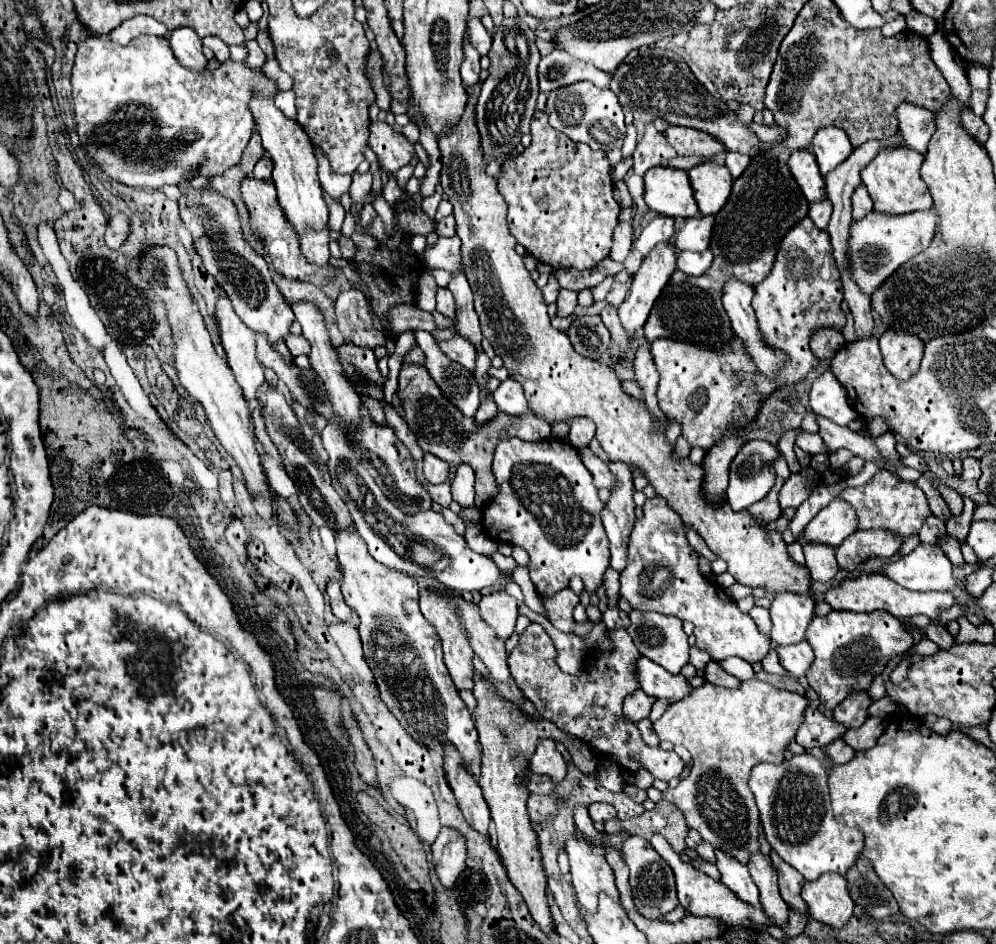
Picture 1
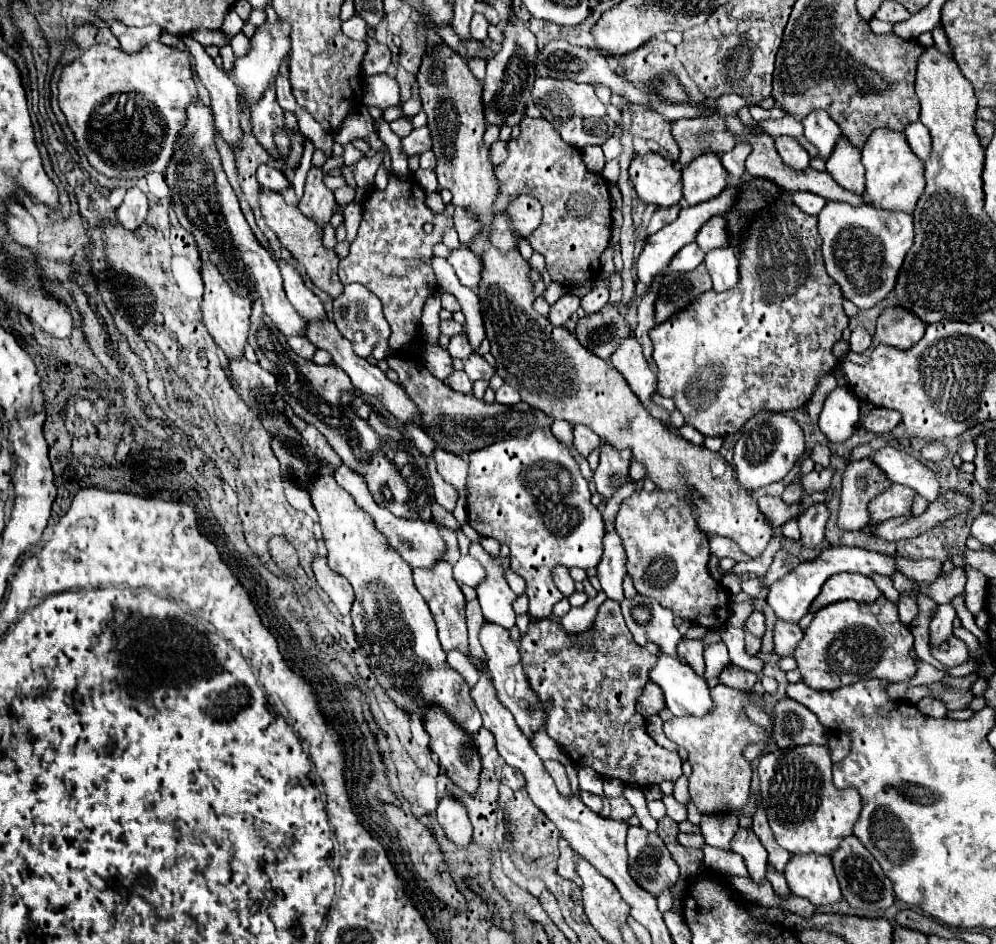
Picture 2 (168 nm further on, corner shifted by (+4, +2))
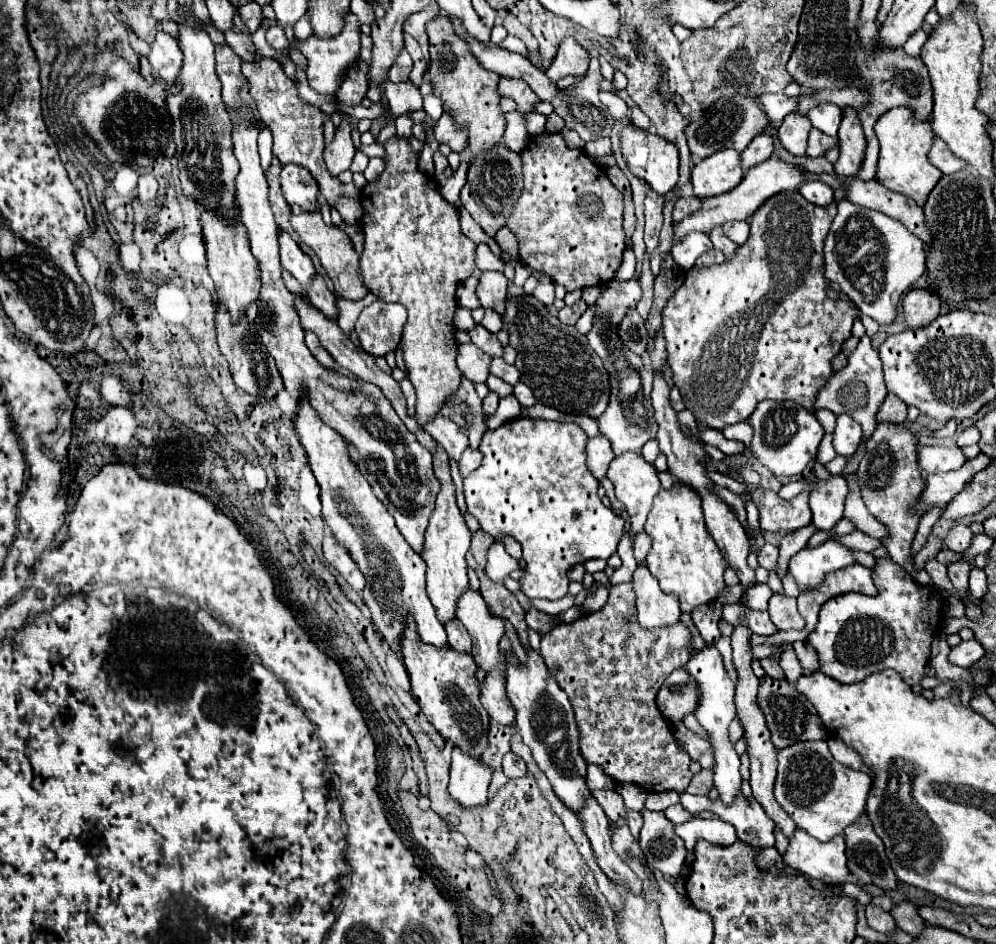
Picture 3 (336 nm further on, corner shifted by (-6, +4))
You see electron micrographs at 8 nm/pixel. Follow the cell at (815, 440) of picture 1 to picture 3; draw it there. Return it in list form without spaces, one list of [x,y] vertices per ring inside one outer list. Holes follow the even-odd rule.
[[[826,434],[822,444],[820,444],[820,450],[818,450],[818,460],[822,464],[828,464],[830,460],[834,460],[834,456],[836,456],[836,452],[832,448],[832,434]]]

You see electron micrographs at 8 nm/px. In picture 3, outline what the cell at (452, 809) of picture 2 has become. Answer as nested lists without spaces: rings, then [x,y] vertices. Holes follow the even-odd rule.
[[[458,748],[452,750],[448,792],[454,802],[458,802],[464,810],[484,806],[488,802],[488,782],[490,768],[486,768],[482,760],[466,758],[466,754],[462,754]]]

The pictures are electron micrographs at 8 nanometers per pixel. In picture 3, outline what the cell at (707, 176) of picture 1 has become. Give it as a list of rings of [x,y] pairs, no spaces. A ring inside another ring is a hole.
[[[720,150],[704,158],[692,170],[692,186],[696,198],[710,198],[736,188],[744,172],[740,166],[740,154],[736,150]]]

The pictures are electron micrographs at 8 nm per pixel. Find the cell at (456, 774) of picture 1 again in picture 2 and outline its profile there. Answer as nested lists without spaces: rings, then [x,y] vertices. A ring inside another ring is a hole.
[[[430,706],[426,710],[424,728],[430,736],[430,750],[440,758],[440,764],[446,766],[448,776],[466,792],[474,792],[478,788],[478,776],[482,770],[482,762],[478,758],[476,742],[468,740],[468,732],[464,732],[462,728],[456,728],[456,724],[452,724],[450,716],[442,708],[436,708],[436,706]]]

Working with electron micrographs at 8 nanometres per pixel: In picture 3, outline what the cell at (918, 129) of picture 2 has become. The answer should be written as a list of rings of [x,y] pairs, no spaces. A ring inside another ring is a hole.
[[[934,136],[934,142],[932,142],[932,148],[928,152],[928,160],[942,172],[942,174],[952,174],[952,172],[958,172],[964,168],[964,162],[960,158],[956,158],[946,142],[938,136]]]

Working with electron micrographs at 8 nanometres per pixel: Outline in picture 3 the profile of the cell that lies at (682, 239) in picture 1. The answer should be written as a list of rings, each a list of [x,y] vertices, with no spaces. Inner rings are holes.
[[[726,222],[722,228],[724,234],[736,244],[744,244],[748,240],[748,222]]]

